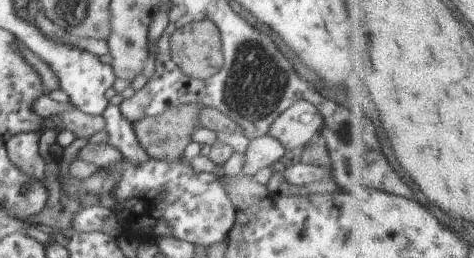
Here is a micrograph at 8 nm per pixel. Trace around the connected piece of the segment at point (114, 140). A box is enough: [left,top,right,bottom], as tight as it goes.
[102,105,151,165]

